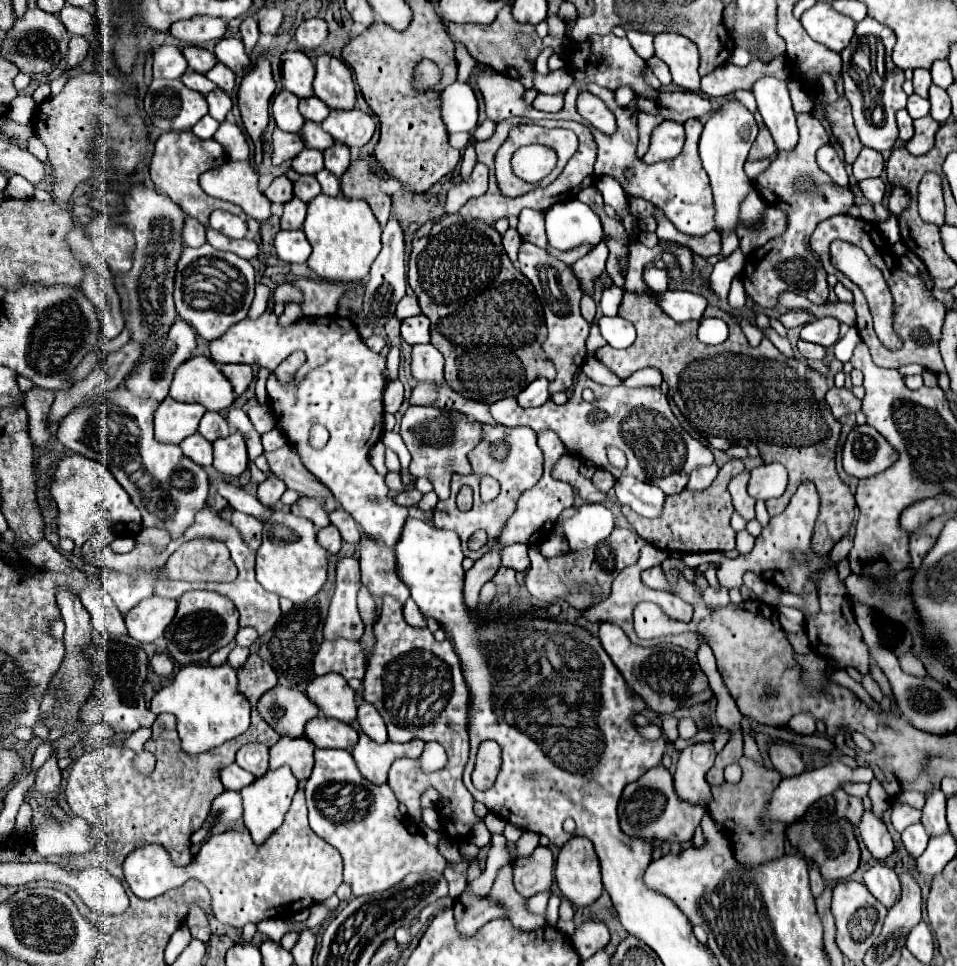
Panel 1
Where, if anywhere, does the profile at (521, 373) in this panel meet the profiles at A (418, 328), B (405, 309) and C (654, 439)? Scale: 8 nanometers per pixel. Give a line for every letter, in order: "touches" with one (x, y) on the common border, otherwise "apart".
A: touches (429, 326)
B: touches (418, 303)
C: touches (502, 399)

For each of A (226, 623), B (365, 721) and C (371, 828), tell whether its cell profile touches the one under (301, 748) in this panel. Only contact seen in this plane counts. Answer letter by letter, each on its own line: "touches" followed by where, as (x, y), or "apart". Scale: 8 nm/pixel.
A: apart
B: apart
C: touches (313, 763)

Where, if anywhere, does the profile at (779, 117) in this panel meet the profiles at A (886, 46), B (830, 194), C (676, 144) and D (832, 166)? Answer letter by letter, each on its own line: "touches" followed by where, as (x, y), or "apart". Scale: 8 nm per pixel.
A: apart
B: touches (798, 138)
C: apart
D: apart

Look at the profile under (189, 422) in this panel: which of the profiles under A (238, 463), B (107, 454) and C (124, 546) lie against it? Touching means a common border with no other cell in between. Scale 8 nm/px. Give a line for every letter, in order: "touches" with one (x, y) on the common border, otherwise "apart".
A: apart
B: touches (153, 425)
C: apart

